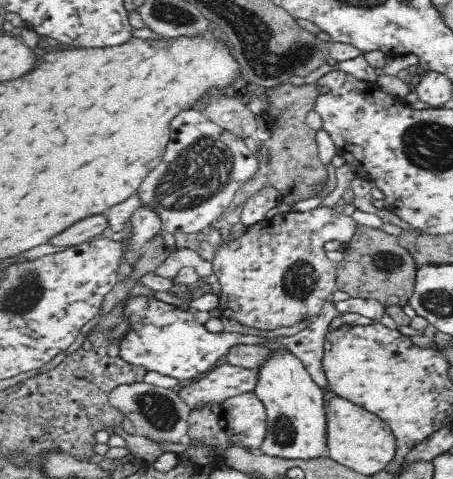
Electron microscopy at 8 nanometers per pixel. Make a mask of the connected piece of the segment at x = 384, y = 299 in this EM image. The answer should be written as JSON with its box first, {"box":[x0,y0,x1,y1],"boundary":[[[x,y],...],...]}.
{"box":[335,225,418,307],"boundary":[[[360,225],[352,241],[343,246],[342,261],[335,264],[336,290],[343,290],[354,298],[376,299],[385,307],[392,304],[403,307],[409,304],[409,298],[415,289],[418,269],[414,257],[399,243],[399,239],[399,236],[386,234],[381,228]]]}

